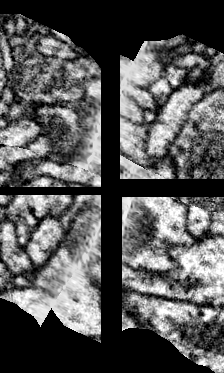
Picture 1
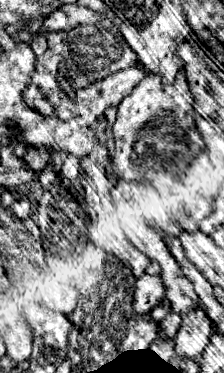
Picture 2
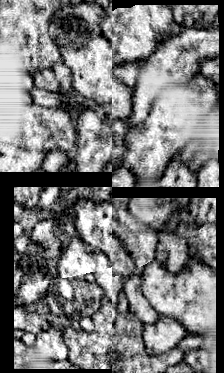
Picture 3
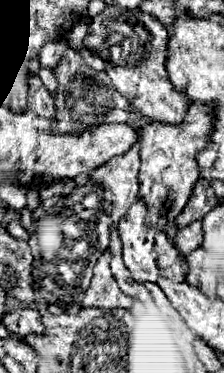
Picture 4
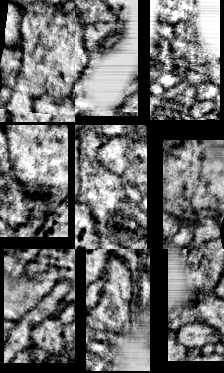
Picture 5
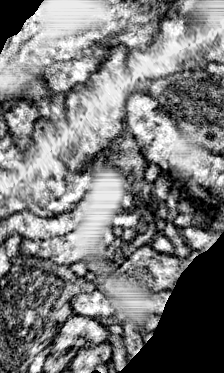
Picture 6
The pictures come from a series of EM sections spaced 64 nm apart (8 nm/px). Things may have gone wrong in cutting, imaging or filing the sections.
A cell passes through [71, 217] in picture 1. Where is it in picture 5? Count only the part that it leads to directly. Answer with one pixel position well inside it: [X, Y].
[43, 156]

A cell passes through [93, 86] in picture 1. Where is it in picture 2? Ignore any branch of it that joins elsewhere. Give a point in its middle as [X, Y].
[23, 208]

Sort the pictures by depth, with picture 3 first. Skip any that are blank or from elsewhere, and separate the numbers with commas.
3, 5, 4, 6, 2, 1

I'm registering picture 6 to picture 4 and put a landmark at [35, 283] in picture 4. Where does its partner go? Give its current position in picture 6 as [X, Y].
[117, 269]

